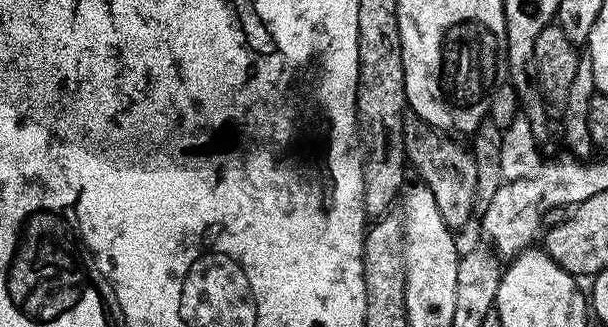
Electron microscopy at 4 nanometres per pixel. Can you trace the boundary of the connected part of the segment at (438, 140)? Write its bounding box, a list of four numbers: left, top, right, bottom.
[404,117,476,228]

